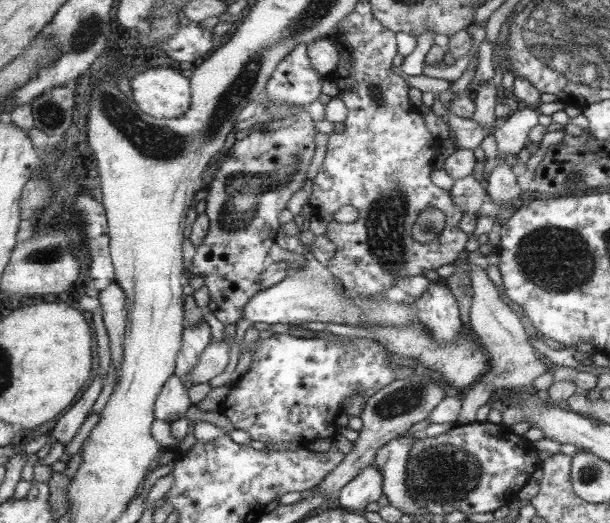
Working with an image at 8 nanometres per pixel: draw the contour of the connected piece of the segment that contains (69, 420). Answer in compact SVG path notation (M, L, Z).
M99 373L98 377L94 379L94 382L86 388L86 393L82 394L82 397L78 398L78 403L70 408L69 413L64 414L54 429L52 435L56 442L62 443L66 447L68 443L76 436L79 432L80 427L89 416L92 411L97 398L103 390L103 380Z

